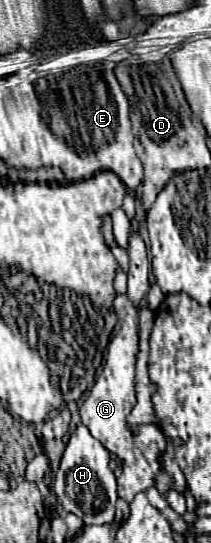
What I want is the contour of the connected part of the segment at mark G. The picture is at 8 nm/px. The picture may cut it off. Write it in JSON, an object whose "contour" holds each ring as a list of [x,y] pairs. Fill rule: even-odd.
{"contour":[[[116,295],[114,311],[122,319],[120,333],[112,337],[108,345],[108,357],[104,361],[102,373],[96,379],[96,385],[80,405],[80,419],[88,427],[94,439],[98,439],[110,453],[122,461],[122,473],[118,477],[118,497],[126,503],[138,493],[146,493],[150,487],[156,487],[156,475],[162,467],[160,457],[164,453],[164,435],[156,425],[136,425],[132,431],[126,417],[136,405],[136,355],[138,355],[138,307],[124,295]]]}

